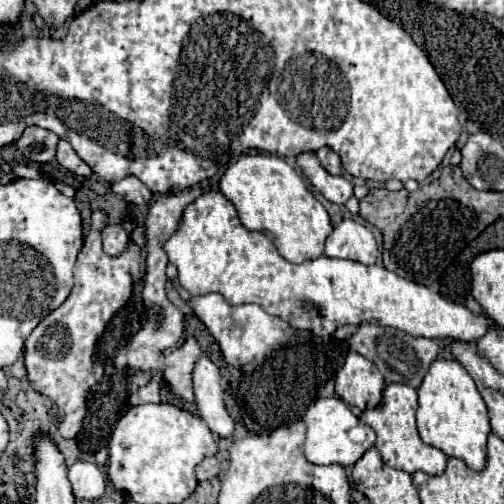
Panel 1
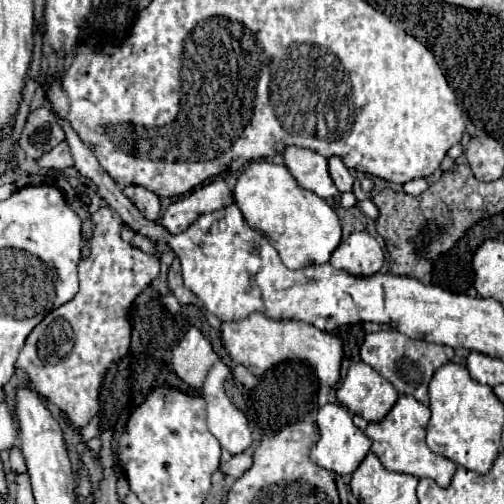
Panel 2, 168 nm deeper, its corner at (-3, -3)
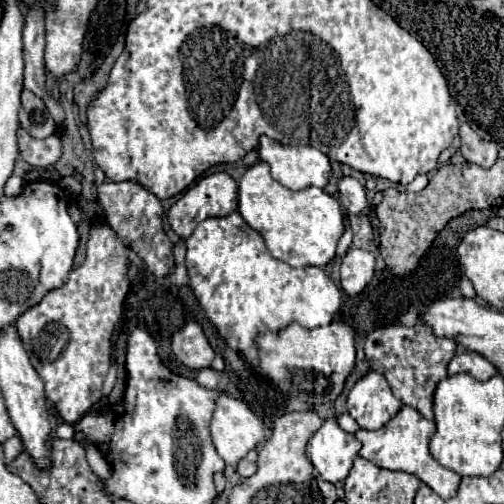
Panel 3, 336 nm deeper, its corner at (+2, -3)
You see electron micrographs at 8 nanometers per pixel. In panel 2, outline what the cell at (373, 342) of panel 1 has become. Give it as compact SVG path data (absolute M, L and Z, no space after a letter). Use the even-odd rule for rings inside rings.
M378 331L378 333L366 335L360 349L360 357L364 363L376 369L378 375L390 381L398 393L412 395L422 405L428 405L428 383L434 371L450 361L444 345L428 343L422 339L410 339L408 335L398 331Z

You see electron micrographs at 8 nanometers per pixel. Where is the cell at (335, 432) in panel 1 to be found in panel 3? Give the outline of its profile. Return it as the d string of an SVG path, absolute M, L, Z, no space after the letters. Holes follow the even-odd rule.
M327 417L321 429L309 439L307 457L321 479L337 483L349 475L359 449L361 443L357 437L343 431L337 417Z

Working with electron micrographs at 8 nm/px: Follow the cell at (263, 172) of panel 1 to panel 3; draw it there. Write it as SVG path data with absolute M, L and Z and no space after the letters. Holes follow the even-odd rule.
M259 161L241 175L237 197L237 211L245 223L265 239L265 245L275 259L281 259L291 267L325 267L335 257L337 239L343 233L343 213L339 201L323 189L309 187L291 191L271 177L267 163Z

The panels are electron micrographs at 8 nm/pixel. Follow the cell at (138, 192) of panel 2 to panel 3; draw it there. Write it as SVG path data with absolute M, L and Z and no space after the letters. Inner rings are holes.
M131 181L103 183L97 189L97 193L99 193L97 199L105 209L105 219L117 231L123 245L127 245L129 249L139 253L139 257L143 257L153 277L167 275L173 269L173 253L171 253L171 241L163 231L163 219L161 219L163 207L159 199L151 191L143 189L143 185Z

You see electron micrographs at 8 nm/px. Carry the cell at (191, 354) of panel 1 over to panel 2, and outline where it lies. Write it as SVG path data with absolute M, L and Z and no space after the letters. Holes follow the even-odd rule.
M190 327L184 339L172 351L174 373L190 387L200 389L208 375L208 369L218 361L210 341L196 329Z

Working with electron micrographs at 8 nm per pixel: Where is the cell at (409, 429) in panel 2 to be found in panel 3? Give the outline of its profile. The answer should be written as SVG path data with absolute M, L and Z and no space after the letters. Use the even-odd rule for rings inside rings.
M403 405L399 409L399 413L381 429L377 431L367 431L367 429L359 429L355 433L355 437L363 443L359 455L367 461L371 461L373 465L381 467L381 469L391 469L391 471L405 471L415 475L417 479L421 479L423 483L427 483L435 493L439 493L441 497L453 497L455 489L459 487L461 477L451 471L445 469L443 465L439 465L431 453L429 453L429 439L431 433L435 433L435 423L425 419L417 409Z

